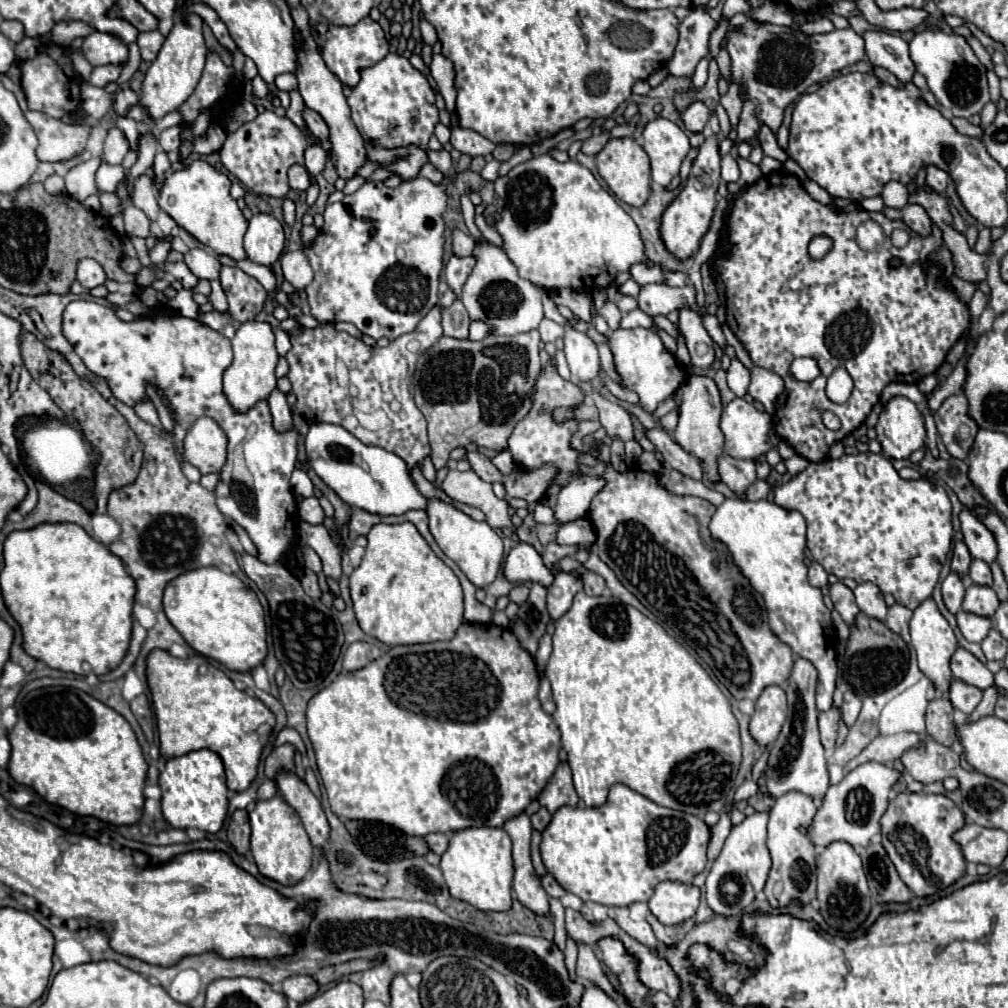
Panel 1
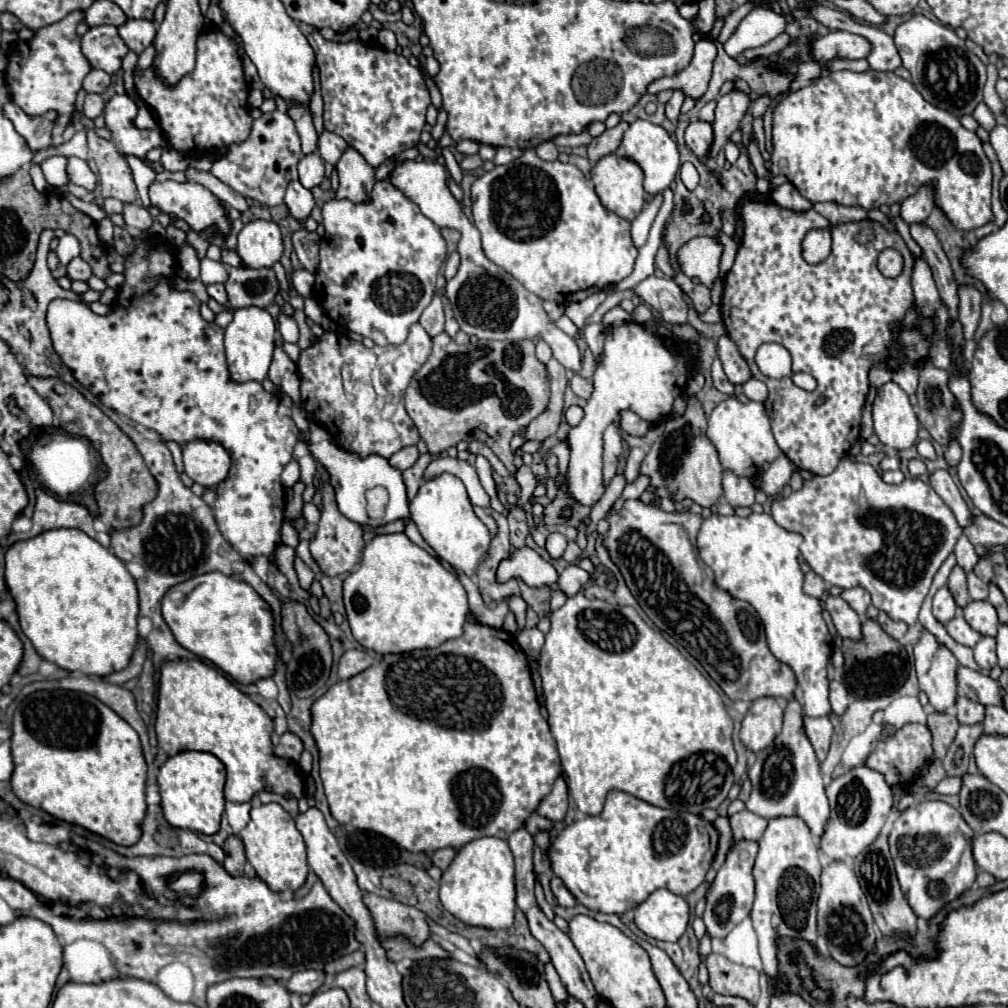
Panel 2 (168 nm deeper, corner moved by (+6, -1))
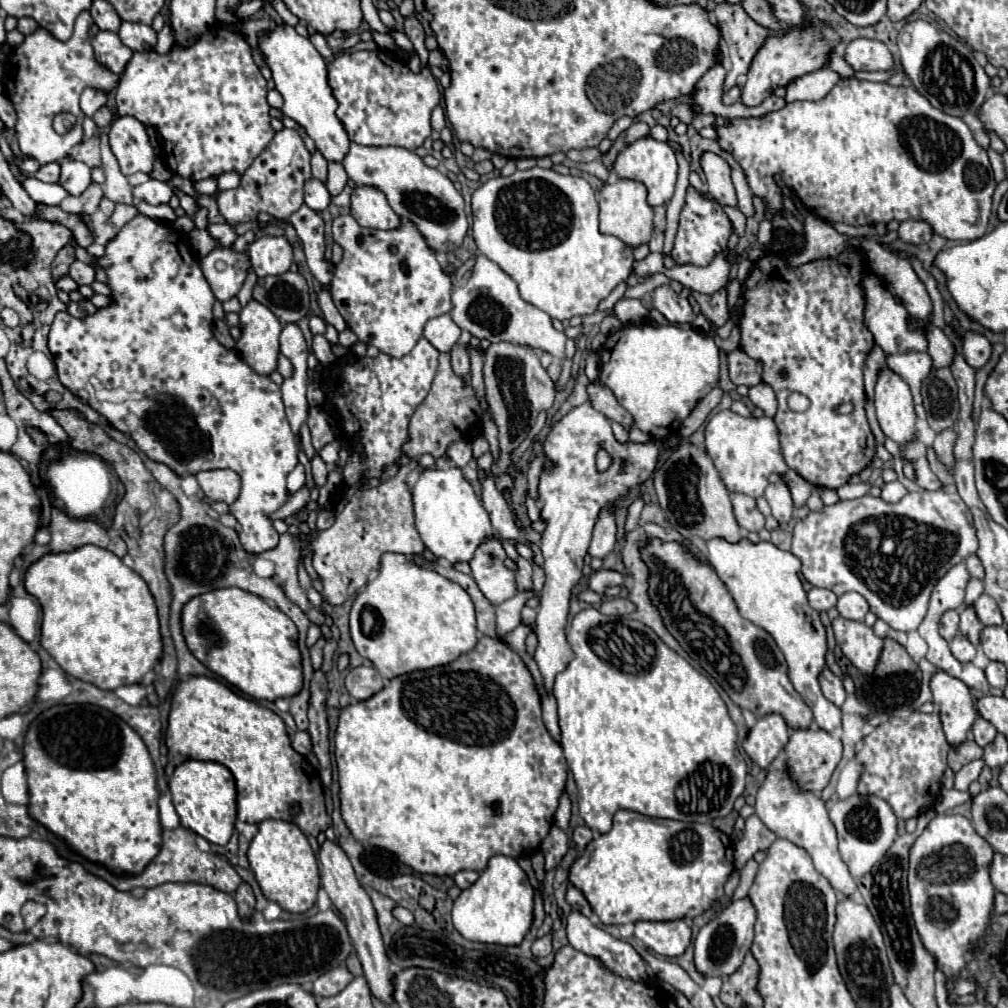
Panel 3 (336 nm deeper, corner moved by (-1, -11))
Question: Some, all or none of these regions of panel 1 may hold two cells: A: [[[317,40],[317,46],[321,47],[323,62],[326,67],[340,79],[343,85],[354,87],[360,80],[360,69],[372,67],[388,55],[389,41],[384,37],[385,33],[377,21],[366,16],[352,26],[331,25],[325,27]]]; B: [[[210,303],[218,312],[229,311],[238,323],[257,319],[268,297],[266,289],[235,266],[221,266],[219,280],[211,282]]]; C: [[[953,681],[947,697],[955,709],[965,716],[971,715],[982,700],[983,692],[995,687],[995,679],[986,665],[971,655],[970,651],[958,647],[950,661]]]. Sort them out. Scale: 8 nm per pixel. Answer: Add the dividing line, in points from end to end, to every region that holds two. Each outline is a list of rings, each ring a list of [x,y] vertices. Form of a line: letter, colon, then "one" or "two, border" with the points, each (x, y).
A: one
B: two, border (219, 279), (219, 283), (225, 292), (228, 310)
C: two, border (953, 678), (955, 677), (983, 691)

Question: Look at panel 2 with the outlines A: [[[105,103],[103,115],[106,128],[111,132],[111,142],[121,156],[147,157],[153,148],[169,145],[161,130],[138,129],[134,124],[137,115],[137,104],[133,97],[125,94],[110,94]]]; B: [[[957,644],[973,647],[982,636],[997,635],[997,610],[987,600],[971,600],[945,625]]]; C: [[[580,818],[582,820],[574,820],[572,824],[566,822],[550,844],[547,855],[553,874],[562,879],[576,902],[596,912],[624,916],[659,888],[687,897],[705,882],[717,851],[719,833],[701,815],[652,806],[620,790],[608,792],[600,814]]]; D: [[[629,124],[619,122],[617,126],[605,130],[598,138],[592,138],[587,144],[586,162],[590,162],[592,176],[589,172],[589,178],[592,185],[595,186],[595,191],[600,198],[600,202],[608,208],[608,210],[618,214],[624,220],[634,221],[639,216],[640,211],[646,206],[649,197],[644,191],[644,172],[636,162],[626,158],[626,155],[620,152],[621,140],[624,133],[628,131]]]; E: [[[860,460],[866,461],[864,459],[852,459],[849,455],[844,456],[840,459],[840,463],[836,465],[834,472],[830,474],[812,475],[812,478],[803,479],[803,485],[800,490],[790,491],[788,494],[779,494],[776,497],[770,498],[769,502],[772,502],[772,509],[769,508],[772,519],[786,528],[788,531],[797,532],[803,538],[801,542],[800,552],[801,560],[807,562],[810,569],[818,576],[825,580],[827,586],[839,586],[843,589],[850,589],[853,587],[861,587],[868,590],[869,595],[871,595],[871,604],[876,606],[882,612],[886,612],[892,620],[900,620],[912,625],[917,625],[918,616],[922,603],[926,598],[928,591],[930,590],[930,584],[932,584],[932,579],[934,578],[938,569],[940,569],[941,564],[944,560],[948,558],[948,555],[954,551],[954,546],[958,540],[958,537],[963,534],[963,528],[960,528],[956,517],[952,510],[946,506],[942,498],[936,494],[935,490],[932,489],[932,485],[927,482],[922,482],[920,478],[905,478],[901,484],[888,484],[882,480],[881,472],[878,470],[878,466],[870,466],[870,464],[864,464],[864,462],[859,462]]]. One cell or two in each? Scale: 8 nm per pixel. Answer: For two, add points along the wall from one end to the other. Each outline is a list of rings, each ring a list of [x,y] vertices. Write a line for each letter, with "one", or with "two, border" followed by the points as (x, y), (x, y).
A: one
B: two, border (959, 612), (965, 621), (982, 635)
C: one
D: two, border (619, 151), (616, 150), (603, 155), (590, 166)
E: one

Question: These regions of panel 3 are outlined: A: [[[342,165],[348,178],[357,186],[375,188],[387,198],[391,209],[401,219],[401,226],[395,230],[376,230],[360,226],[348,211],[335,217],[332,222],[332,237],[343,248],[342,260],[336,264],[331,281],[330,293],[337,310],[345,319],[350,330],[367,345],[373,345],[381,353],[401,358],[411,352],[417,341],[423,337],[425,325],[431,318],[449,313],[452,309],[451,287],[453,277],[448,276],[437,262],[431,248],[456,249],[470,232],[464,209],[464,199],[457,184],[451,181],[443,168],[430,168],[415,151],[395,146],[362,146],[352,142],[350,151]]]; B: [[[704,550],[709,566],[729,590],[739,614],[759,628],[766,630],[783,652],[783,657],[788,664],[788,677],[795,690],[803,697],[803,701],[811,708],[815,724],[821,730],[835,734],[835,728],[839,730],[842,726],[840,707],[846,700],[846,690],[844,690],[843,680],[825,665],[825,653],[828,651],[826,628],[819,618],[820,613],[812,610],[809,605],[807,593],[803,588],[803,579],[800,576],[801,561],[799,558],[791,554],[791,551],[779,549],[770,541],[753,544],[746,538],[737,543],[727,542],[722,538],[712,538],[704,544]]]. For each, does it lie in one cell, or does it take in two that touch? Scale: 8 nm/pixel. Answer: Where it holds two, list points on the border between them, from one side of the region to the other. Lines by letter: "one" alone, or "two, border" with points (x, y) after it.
A: two, border (401, 219), (406, 218), (411, 221), (430, 248)
B: two, border (826, 667), (818, 674), (818, 684), (822, 693), (839, 707)

